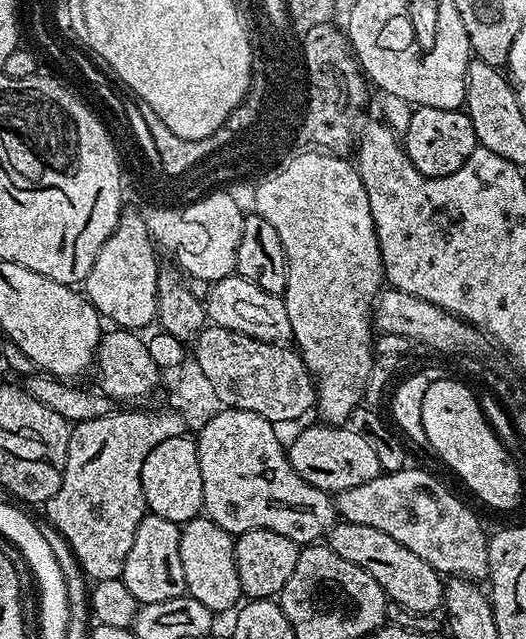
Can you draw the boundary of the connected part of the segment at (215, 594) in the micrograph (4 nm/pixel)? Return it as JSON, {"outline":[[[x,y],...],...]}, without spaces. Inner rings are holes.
{"outline":[[[198,516],[181,526],[179,557],[183,563],[183,580],[188,597],[199,600],[199,604],[214,612],[232,611],[243,598],[235,564],[234,541],[234,535],[228,534],[207,516]]]}

